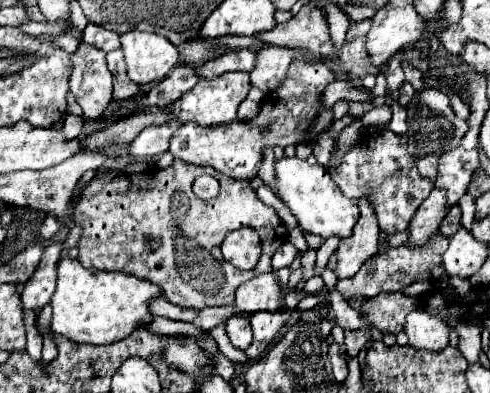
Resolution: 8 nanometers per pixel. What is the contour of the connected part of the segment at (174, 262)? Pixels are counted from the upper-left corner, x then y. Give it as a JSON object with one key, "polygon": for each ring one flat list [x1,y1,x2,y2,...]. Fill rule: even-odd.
{"polygon":[[174,158,172,166,164,170,146,170,140,174,120,174,112,180,90,180,80,200,74,206,74,222,82,228,80,234,80,254,78,260,84,268,104,268,104,270,120,270,132,276,140,276,144,280,152,280,164,288,164,296,168,302,184,306,184,308,208,308,208,306,226,306,234,304,236,288,250,280,252,276,260,276,264,272,272,272,270,258,272,254,288,240,288,230,284,222,278,218,272,206,266,206,258,196,256,190,250,186,248,180,234,180,228,178,214,168,208,166,192,166,184,160],[200,174,212,174,220,182,220,194,214,200,200,200,192,192,192,184],[252,226,260,232,262,238,262,258,252,272,240,272,230,262,222,258,220,244,224,238,240,228]]}

